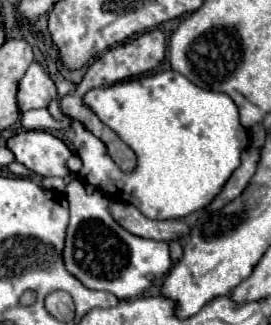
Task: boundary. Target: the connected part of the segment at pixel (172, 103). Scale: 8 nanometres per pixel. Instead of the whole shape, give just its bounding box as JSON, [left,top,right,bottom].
[73,72,249,220]

